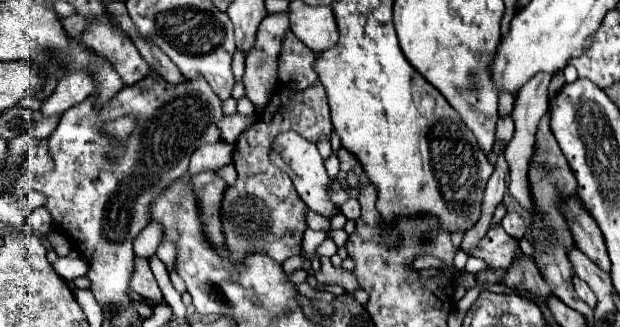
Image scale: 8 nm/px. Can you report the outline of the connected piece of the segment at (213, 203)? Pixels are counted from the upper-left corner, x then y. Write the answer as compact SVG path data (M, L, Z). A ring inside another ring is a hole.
M213 170L195 174L191 182L195 184L195 192L199 192L199 202L203 206L203 222L207 224L207 236L211 236L211 242L221 248L225 244L221 204L227 190L227 182Z

